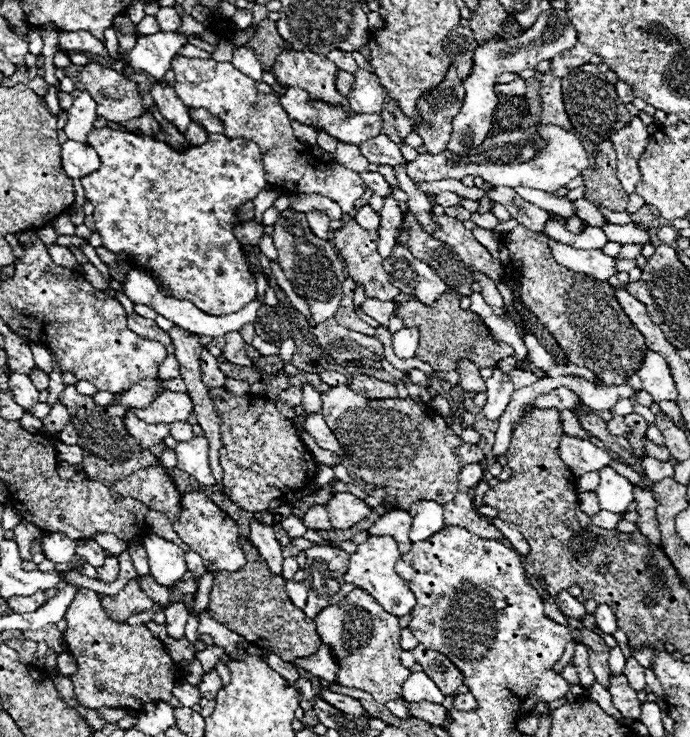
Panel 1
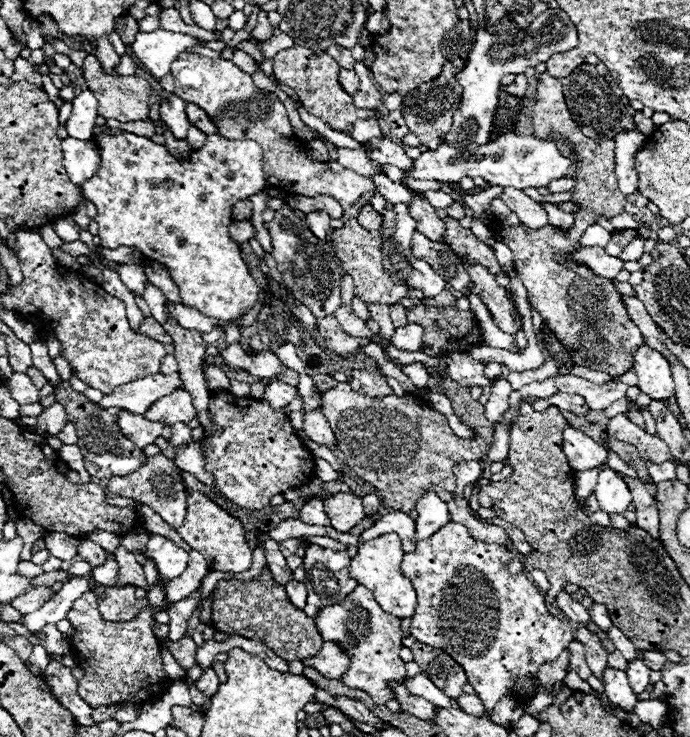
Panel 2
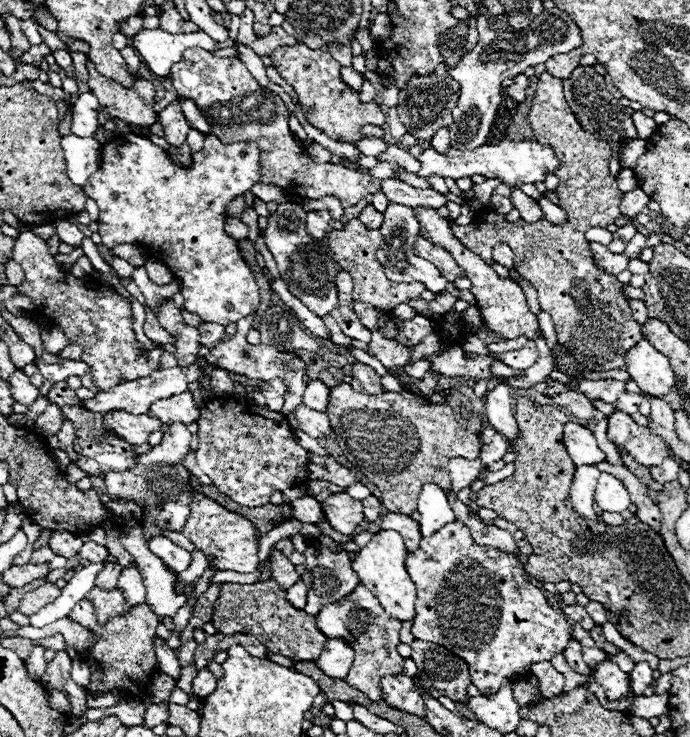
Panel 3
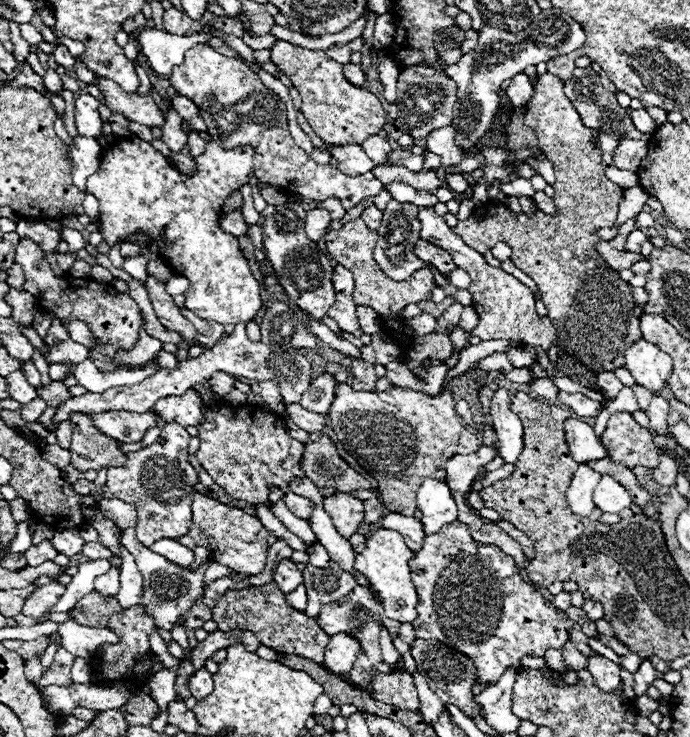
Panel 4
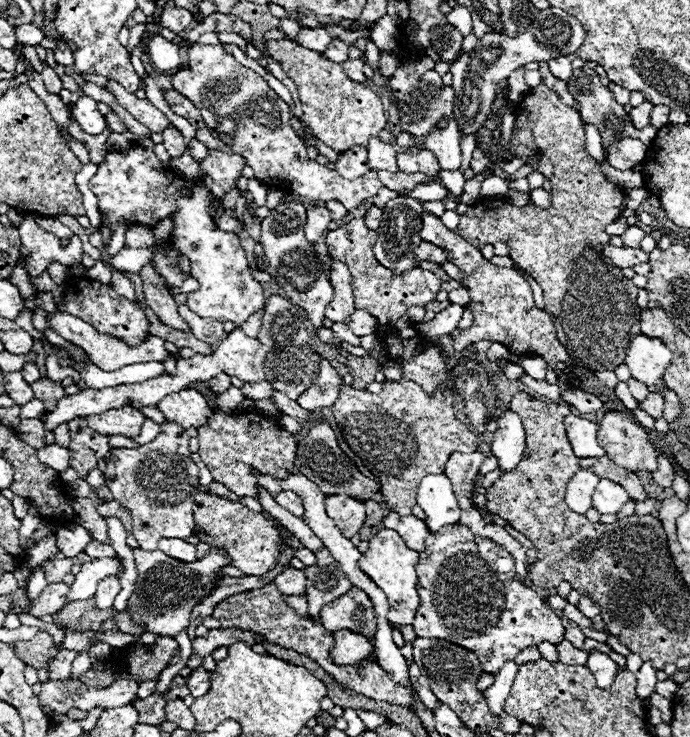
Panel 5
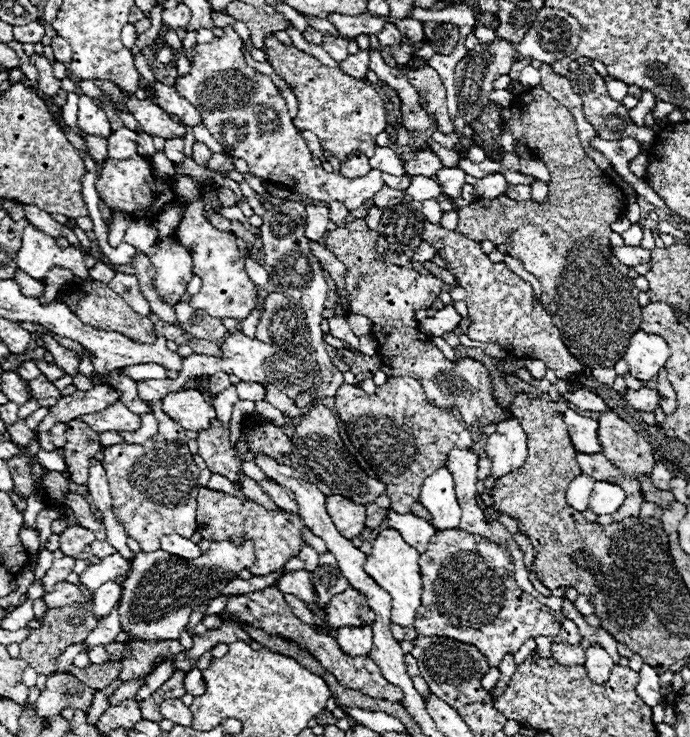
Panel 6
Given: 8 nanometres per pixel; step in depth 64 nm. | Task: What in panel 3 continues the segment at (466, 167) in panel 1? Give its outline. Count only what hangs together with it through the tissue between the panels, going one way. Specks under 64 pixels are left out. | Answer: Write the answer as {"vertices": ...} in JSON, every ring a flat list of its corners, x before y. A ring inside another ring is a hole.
{"vertices":[[508,138,500,140,498,144,484,144,480,148,474,150,454,150,450,148,448,154,438,154,432,148,424,150,420,154,420,164,422,168,418,170,418,176,426,178,426,176,442,176,442,178,464,178,464,176,474,176,474,174,482,174,486,178,500,178,504,184,516,186,516,184,534,184,534,182,544,182,546,178,546,170,556,172,556,168,560,166,554,152,550,150,550,146,546,144,538,144,538,142,512,142]]}

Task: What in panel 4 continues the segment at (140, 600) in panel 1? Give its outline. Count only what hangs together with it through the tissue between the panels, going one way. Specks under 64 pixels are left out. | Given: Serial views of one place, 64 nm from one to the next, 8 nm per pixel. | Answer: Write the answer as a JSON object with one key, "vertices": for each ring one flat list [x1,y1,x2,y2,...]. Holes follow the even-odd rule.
{"vertices":[[92,592,90,596,84,596,70,612,68,616,82,626,90,626,90,628,106,628,108,620,112,614,120,612,122,608,118,606,116,598,110,598,108,602,104,602,102,596,98,596,98,592]]}

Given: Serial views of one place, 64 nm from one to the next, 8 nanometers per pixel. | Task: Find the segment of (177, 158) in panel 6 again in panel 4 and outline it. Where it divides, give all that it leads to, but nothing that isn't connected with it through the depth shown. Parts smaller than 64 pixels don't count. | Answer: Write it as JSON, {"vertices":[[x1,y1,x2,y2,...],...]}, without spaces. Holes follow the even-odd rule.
{"vertices":[[172,108,164,114,166,116,166,124,162,126,162,140,164,144,170,148,170,152,180,152,184,146,186,146,186,132,180,130,180,124,182,124,182,118,178,116,178,112,174,112]]}

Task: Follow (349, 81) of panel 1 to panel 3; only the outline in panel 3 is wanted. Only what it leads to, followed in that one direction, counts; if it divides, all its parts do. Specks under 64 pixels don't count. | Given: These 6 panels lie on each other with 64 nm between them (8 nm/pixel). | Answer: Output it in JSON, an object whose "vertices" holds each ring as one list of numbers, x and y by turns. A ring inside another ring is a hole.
{"vertices":[[342,66,342,80,346,80,346,84,350,84,350,88,362,88,364,78,352,68,352,66]]}

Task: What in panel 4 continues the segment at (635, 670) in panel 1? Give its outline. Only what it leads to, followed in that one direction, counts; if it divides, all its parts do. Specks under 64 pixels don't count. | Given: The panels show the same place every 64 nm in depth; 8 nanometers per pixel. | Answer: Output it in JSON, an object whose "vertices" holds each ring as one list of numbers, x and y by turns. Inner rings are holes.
{"vertices":[[644,660,640,664,640,668,634,672,634,692,636,692,636,696,644,696,646,694,646,690,656,680,654,674,656,674,656,670,654,670,652,662,650,660]]}

